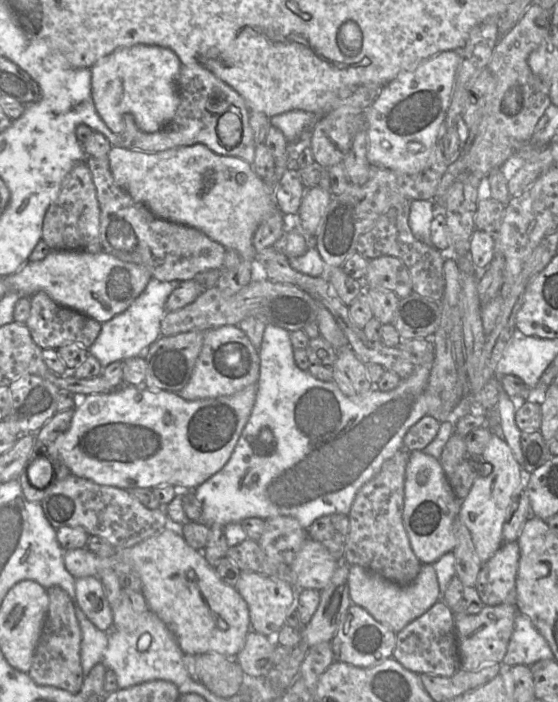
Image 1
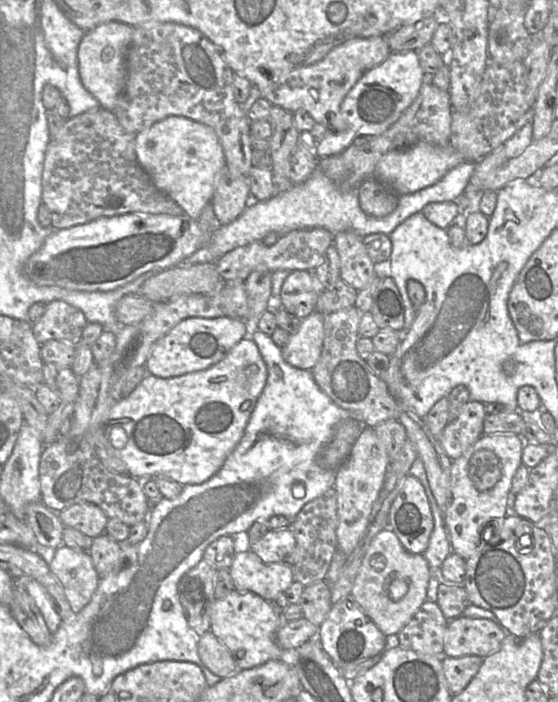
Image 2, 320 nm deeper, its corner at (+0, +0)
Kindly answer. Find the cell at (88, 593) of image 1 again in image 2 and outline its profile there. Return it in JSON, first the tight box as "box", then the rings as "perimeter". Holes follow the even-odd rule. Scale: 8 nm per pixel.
{"box":[49,545,100,614],"perimeter":[[[60,545],[49,568],[62,586],[70,608],[77,614],[91,600],[100,579],[89,553]]]}

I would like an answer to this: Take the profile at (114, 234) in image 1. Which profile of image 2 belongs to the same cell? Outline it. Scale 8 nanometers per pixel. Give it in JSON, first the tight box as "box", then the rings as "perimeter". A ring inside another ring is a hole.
{"box":[42,109,185,230],"perimeter":[[[92,109],[67,119],[48,144],[42,173],[42,202],[51,214],[54,230],[85,224],[100,217],[129,213],[167,214],[183,216],[185,212],[171,198],[161,192],[139,164],[135,154],[135,137],[118,122],[107,109]]]}

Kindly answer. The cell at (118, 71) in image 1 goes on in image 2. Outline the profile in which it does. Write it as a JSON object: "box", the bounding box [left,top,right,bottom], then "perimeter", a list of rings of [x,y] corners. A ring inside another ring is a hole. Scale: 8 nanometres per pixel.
{"box":[78,21,133,110],"perimeter":[[[108,21],[85,31],[78,46],[78,72],[85,89],[97,99],[100,106],[112,110],[121,96],[127,74],[127,52],[133,27],[123,22]]]}

